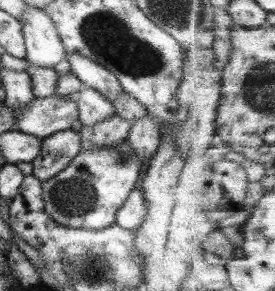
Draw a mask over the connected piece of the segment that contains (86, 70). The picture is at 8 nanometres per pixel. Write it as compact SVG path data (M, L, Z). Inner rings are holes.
M65 53L69 65L69 72L78 78L84 87L95 89L108 101L122 95L119 81L104 66L80 55L79 53Z

